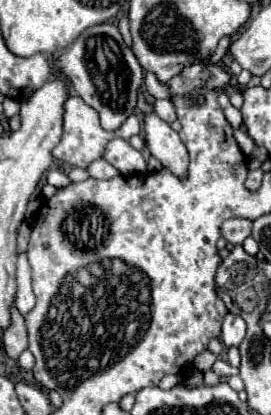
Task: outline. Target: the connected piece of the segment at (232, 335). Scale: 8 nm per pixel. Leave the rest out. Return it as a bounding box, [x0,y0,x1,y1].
[222,313,246,347]

